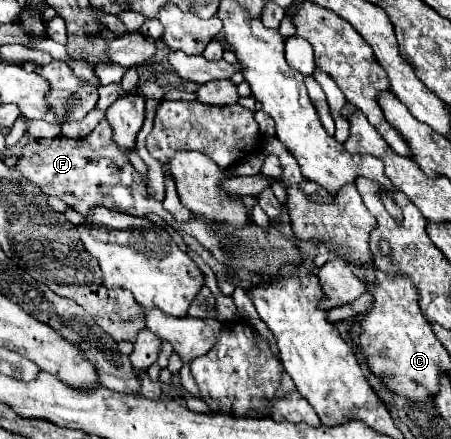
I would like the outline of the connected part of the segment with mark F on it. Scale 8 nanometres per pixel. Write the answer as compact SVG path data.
M106 118L100 120L100 124L84 138L52 138L52 140L30 140L22 146L20 158L16 162L16 172L20 172L26 180L34 182L46 196L58 196L62 202L72 206L76 212L86 216L92 206L104 206L116 212L132 214L132 216L146 216L146 214L158 214L168 224L172 224L176 230L188 228L188 234L196 236L204 248L212 252L212 256L220 262L228 262L226 254L222 252L222 242L218 240L218 230L204 222L202 218L192 216L188 226L176 224L172 216L164 210L162 202L156 202L148 198L146 192L146 180L144 174L140 174L128 160L128 156L116 146L112 140L112 128Z

